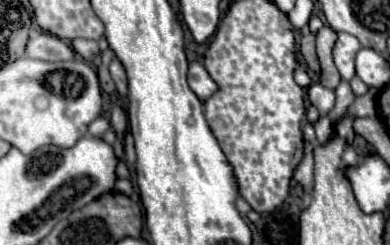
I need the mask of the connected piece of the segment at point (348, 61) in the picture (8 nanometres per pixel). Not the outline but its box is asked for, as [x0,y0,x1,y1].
[333,32,361,80]

